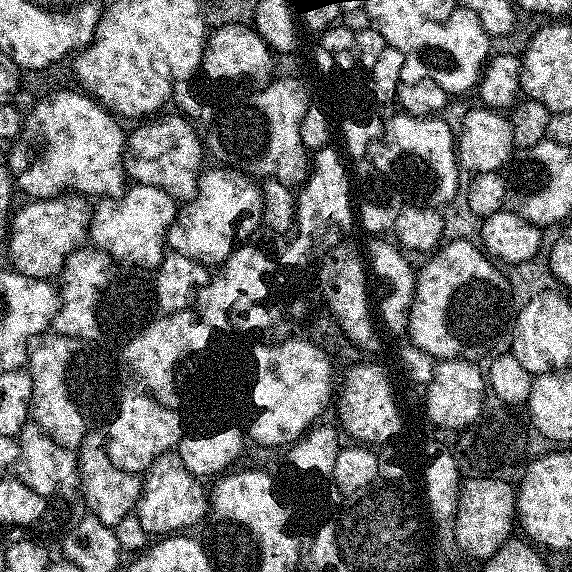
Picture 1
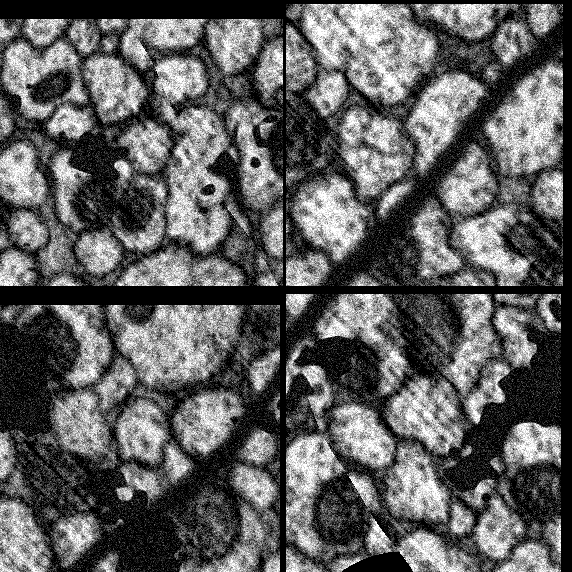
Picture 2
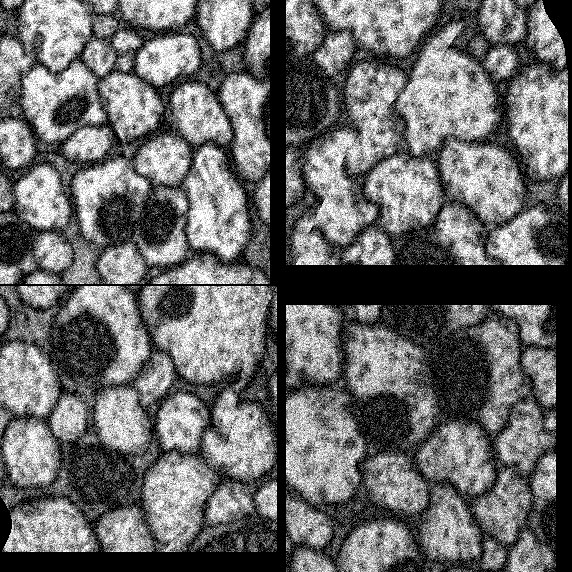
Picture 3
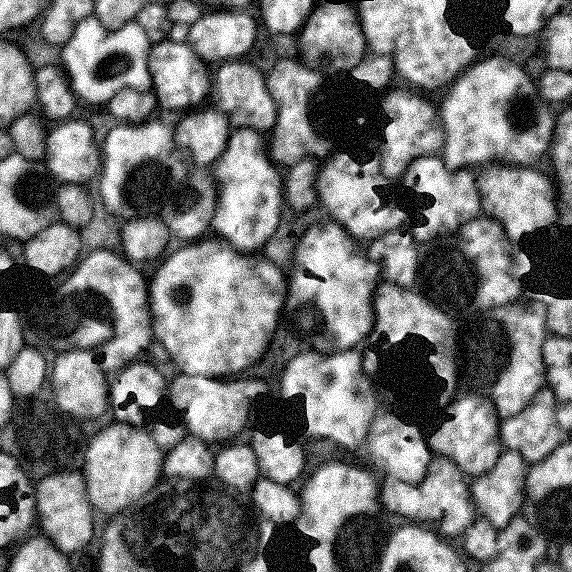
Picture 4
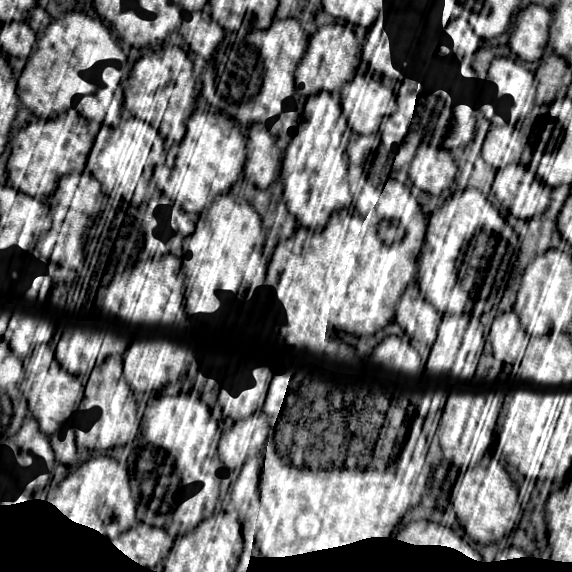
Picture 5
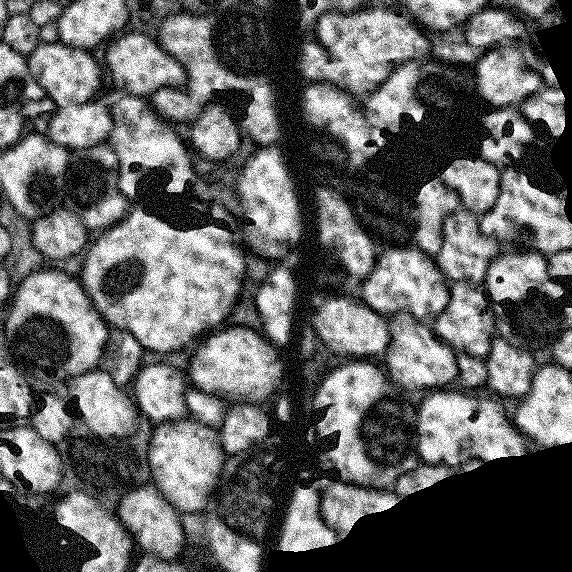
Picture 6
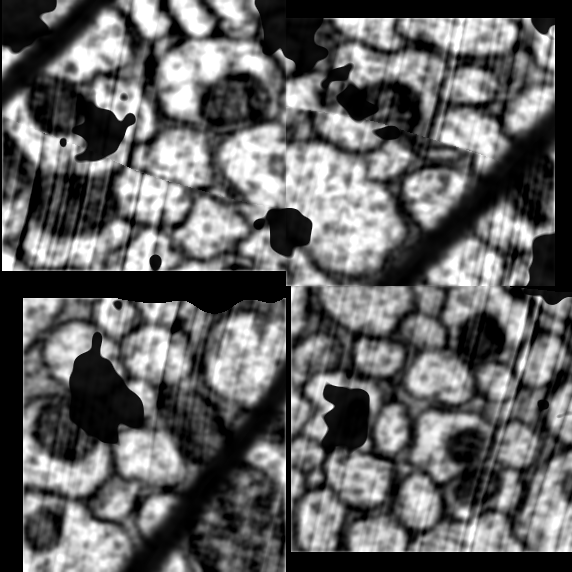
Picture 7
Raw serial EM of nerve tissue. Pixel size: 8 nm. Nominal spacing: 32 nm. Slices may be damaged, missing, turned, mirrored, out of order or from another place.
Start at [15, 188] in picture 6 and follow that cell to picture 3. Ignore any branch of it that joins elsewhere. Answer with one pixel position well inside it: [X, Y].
[108, 196]

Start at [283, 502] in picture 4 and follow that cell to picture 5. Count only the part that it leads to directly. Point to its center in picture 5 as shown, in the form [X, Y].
[237, 447]

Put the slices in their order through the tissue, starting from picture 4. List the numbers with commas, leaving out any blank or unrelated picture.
4, 1, 5, 2, 3, 7, 6

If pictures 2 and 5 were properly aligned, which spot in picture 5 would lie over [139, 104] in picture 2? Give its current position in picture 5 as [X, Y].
[371, 59]

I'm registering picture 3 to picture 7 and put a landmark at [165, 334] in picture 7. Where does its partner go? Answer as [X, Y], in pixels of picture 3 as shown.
[12, 464]

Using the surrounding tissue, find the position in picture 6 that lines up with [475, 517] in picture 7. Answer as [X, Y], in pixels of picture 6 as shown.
[121, 170]

